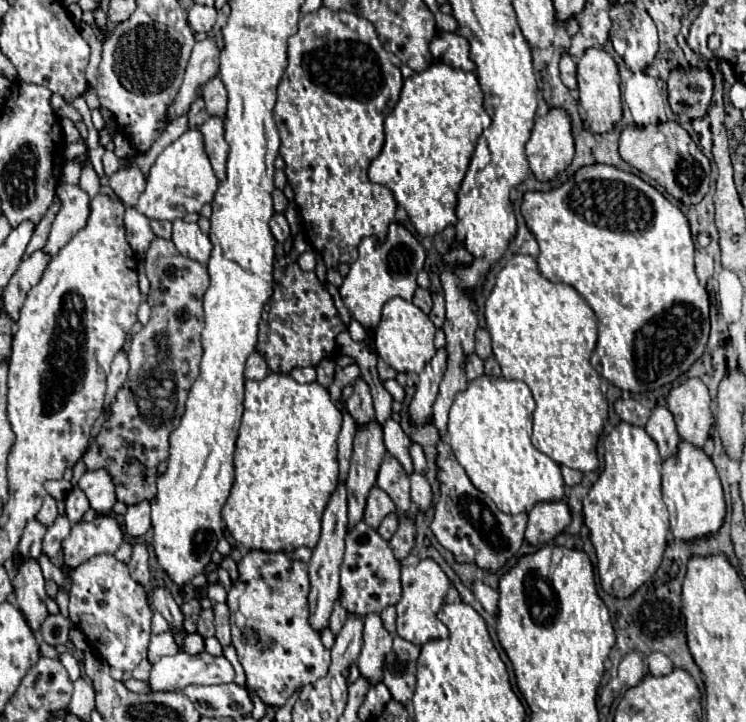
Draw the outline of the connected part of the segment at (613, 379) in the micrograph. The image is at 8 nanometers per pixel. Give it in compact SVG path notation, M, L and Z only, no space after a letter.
M588 165L588 167L582 167L580 171L576 171L574 177L568 179L558 189L552 189L548 193L526 193L524 201L522 201L522 215L526 219L528 229L534 233L534 237L540 245L540 255L536 259L540 273L552 283L566 283L566 285L574 287L582 295L582 299L592 307L592 311L596 313L596 317L598 317L598 343L596 343L596 349L594 349L594 355L590 361L592 361L592 367L604 379L608 379L618 389L630 391L630 393L654 391L654 389L674 383L704 353L708 333L710 333L710 319L708 319L710 297L694 273L694 241L690 235L688 219L660 191L656 191L652 185L644 183L640 177L620 171L612 165Z

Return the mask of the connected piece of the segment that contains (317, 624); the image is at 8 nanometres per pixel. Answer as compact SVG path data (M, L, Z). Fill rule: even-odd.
M338 481L336 491L332 493L328 507L324 511L322 519L322 535L318 545L312 551L312 559L308 561L308 571L310 571L310 623L316 631L322 631L328 625L328 617L332 611L334 601L340 595L340 565L342 565L342 555L344 555L344 537L346 537L346 527L348 527L348 511L346 511L346 485Z

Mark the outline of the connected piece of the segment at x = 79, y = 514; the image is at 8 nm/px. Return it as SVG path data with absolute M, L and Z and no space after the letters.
M74 487L66 497L66 515L70 523L78 523L88 509L90 509L90 501L86 499L86 495L82 495L82 489Z

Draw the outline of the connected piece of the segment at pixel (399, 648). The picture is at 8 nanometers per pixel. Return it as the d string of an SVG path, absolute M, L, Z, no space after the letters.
M394 637L394 647L386 655L382 667L382 683L392 693L392 699L398 703L408 703L416 689L416 669L418 669L420 647Z

